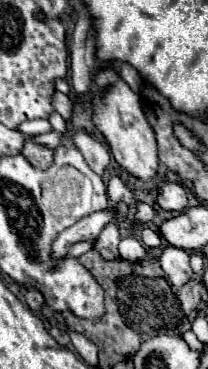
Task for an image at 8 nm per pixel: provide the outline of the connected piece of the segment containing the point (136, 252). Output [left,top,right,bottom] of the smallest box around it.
[120,237,146,261]

